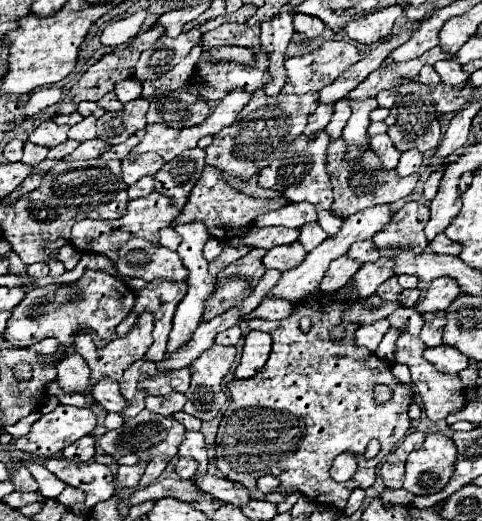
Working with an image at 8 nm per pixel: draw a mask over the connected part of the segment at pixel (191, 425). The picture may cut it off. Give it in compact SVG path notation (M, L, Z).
M180 411L180 413L174 413L172 415L176 421L180 421L188 431L198 431L200 429L200 419L196 419L196 417L192 417L192 415L188 415L188 413L184 413L184 411Z

